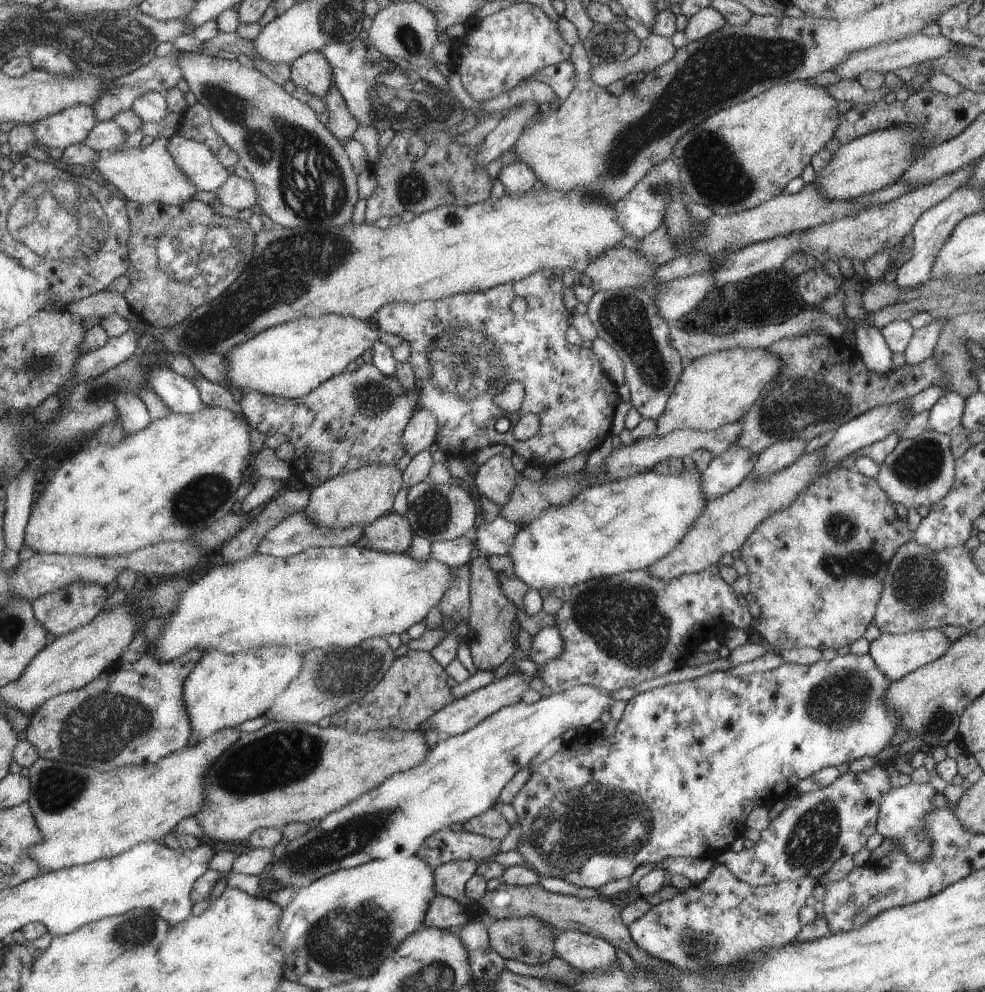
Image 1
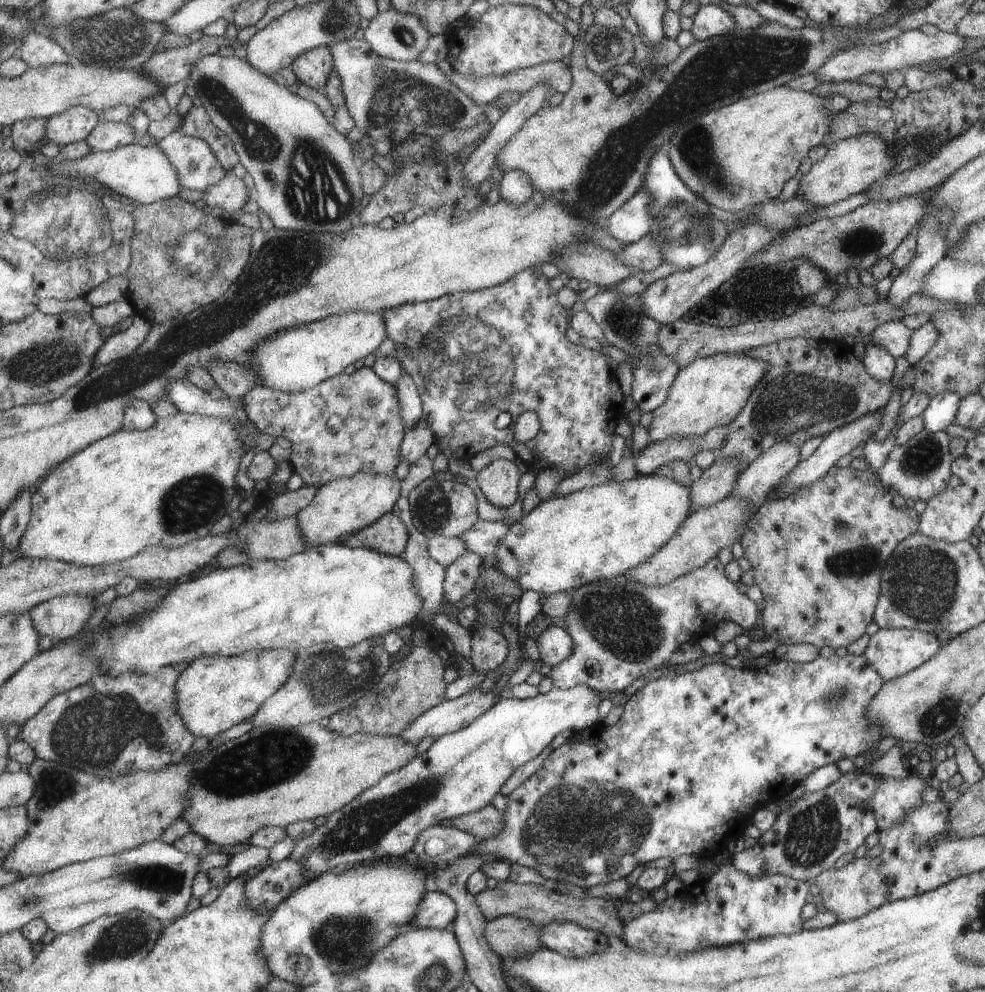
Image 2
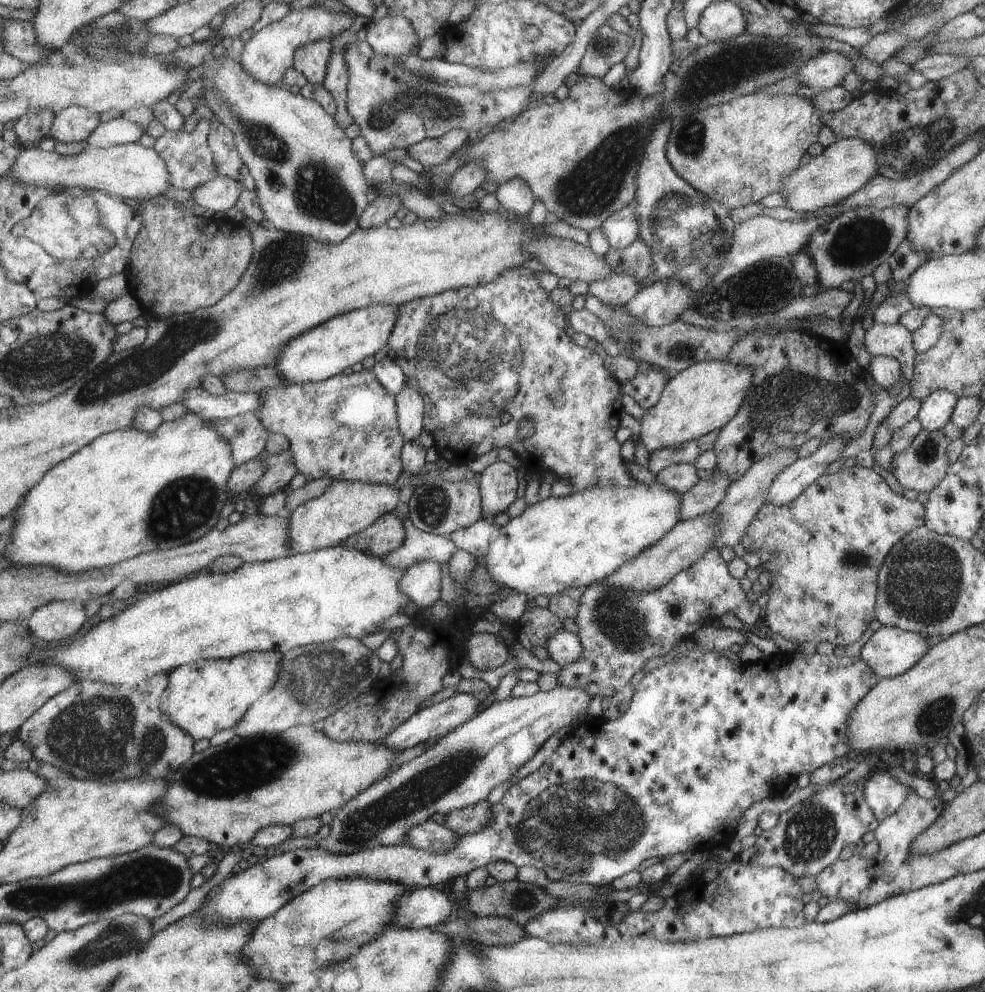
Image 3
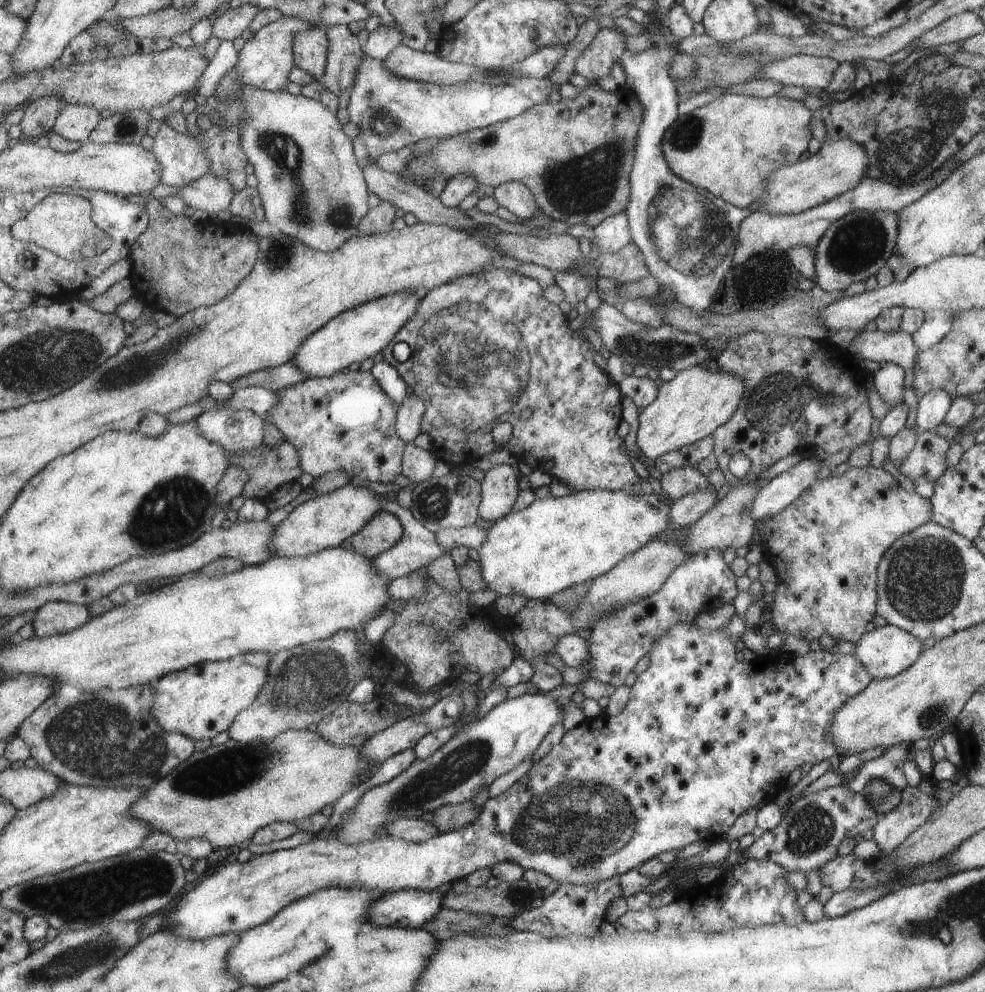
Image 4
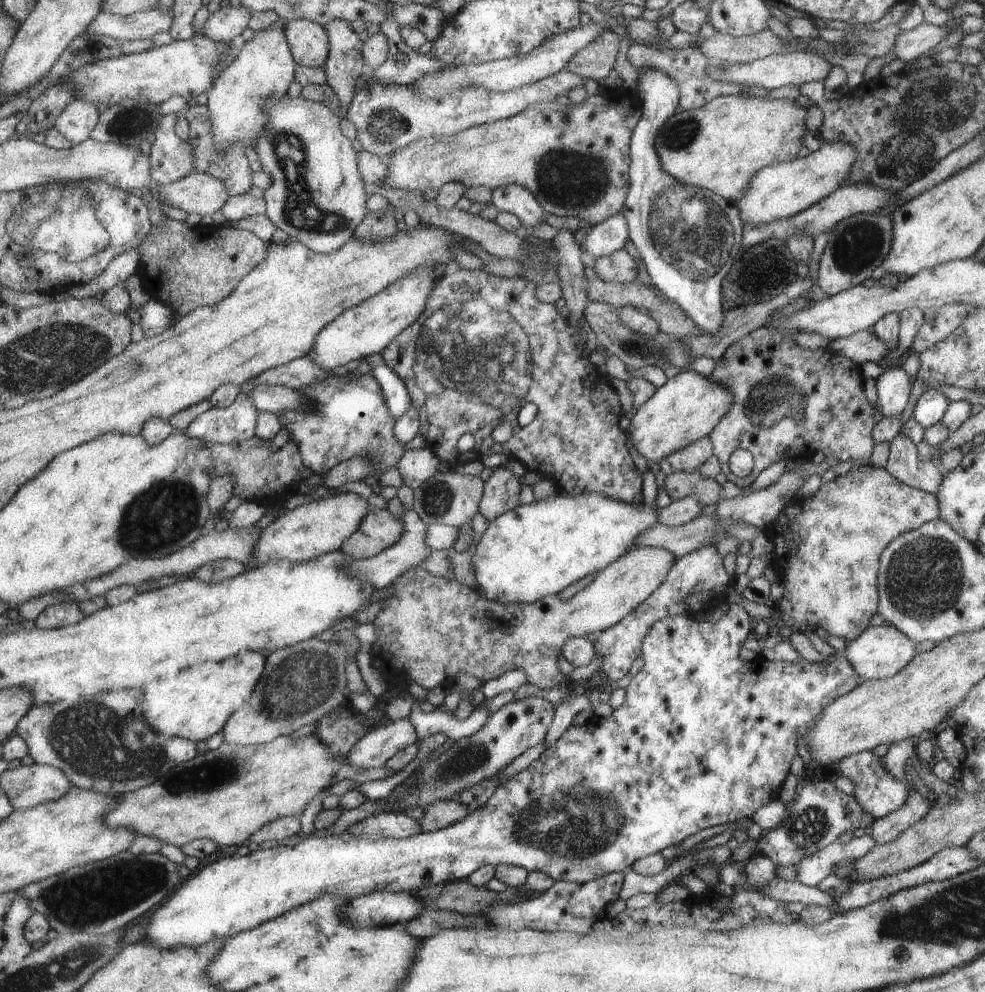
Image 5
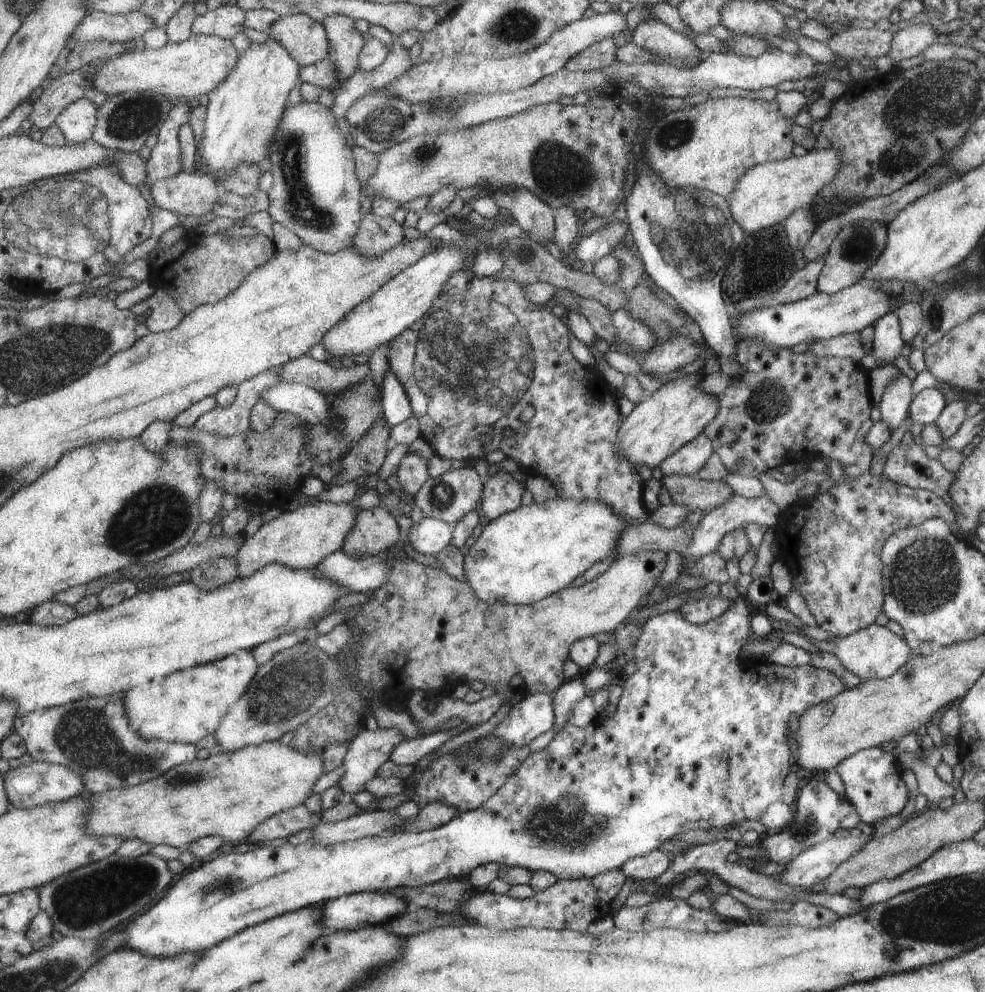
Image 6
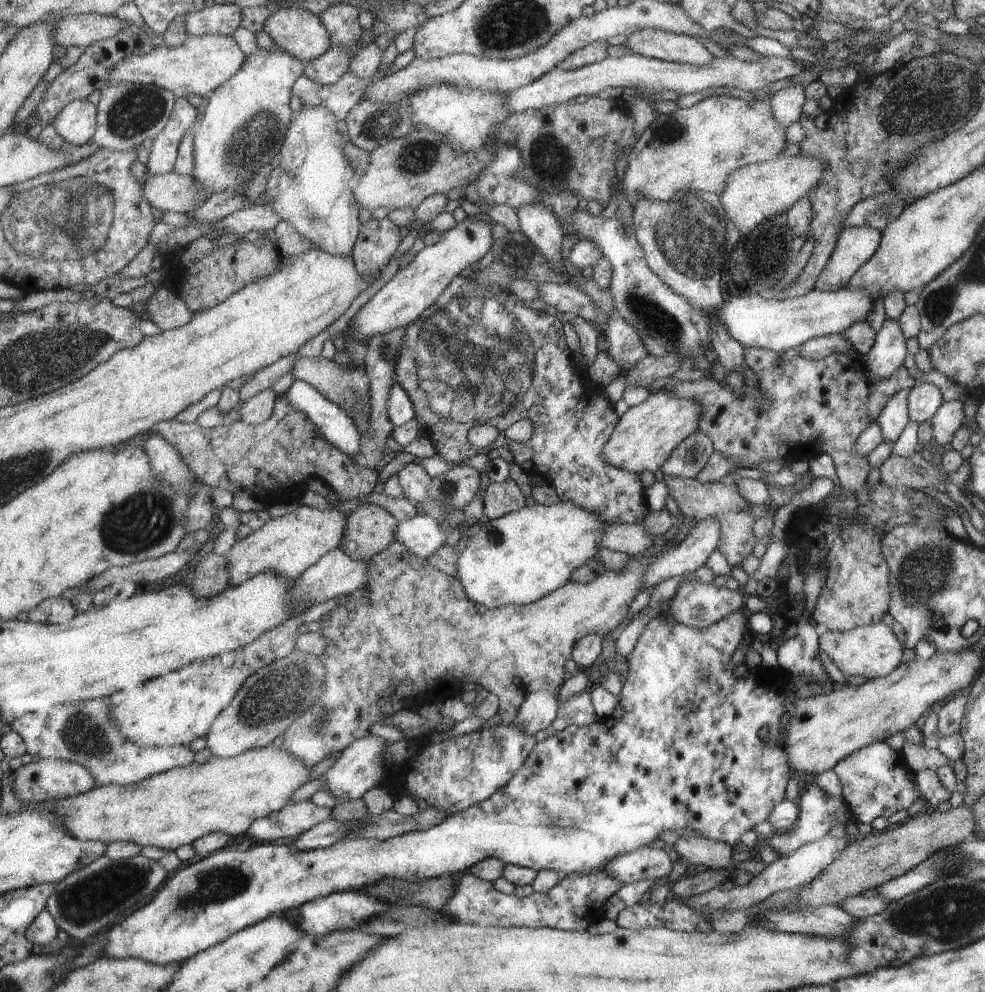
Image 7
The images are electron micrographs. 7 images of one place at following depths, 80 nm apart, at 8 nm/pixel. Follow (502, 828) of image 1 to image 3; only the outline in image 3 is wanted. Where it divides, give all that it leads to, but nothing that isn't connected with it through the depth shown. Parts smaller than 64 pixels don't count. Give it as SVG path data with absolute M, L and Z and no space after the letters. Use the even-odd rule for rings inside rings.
M483 799L471 807L451 811L445 814L444 825L457 833L459 837L462 835L474 835L484 829L492 819L490 806L490 802Z

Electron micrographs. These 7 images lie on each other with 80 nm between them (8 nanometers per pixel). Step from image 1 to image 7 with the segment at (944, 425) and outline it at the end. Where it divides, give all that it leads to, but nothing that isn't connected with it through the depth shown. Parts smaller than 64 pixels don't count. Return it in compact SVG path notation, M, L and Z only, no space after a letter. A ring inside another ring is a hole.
M920 383L909 388L906 402L908 419L921 423L931 419L943 401L941 392L933 384Z

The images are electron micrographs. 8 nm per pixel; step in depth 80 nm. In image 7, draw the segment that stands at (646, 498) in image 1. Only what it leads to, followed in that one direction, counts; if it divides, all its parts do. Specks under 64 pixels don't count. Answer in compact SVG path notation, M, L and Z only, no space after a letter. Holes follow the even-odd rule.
M555 502L555 504L523 506L521 510L508 513L498 519L487 519L467 534L465 548L455 560L455 577L462 584L467 598L475 604L487 609L505 605L530 604L566 584L571 572L585 564L598 553L601 530L605 526L593 512L585 512L583 508L571 502Z

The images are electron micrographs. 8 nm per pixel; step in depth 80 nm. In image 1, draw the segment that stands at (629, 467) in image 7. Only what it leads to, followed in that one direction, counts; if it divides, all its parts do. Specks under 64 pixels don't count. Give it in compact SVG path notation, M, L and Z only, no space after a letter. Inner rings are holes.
M761 348L719 350L684 363L663 412L655 418L656 427L650 435L665 436L676 429L711 431L742 419L763 386L779 374L779 366L779 358Z

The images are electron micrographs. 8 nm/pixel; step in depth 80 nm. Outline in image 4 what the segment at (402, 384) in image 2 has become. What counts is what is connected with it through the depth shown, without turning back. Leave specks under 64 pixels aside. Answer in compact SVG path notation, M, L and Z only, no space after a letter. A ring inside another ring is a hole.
M411 392L397 405L397 435L404 443L411 443L420 433L423 411L423 402Z

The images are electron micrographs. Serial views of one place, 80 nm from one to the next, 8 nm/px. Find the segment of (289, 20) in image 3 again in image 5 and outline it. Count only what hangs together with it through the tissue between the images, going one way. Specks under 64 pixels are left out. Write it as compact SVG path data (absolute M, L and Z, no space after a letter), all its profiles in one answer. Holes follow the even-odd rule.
M278 18L267 28L257 31L253 38L245 40L238 50L235 62L218 76L216 83L207 92L207 105L214 122L212 131L219 150L239 141L246 148L245 156L252 157L252 142L266 125L264 102L269 97L278 99L285 95L288 84L294 80L297 64L290 51L287 36L284 35L287 24L285 19Z

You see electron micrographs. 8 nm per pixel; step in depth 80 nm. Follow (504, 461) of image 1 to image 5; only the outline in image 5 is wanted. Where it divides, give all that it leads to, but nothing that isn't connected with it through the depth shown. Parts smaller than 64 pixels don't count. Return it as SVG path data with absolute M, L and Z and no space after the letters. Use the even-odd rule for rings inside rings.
M495 467L483 483L478 512L485 520L497 519L499 515L517 507L519 480L506 467Z

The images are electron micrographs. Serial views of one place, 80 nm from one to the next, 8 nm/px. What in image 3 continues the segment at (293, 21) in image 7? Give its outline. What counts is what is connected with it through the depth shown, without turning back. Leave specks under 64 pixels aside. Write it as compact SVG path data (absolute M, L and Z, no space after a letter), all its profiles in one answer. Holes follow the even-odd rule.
M318 39L298 48L293 67L307 82L321 86L325 80L332 45L327 39Z

